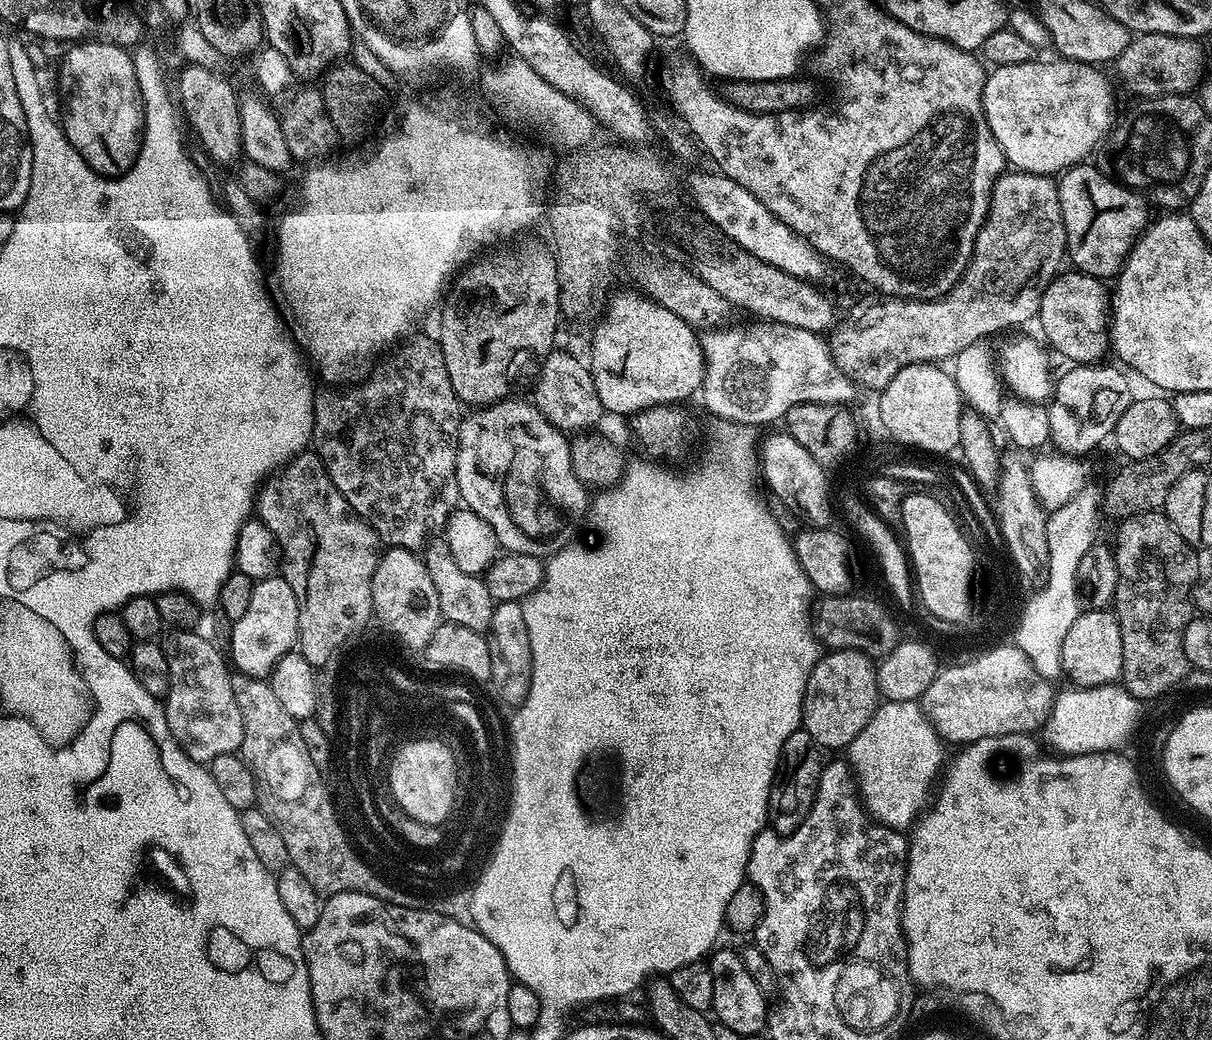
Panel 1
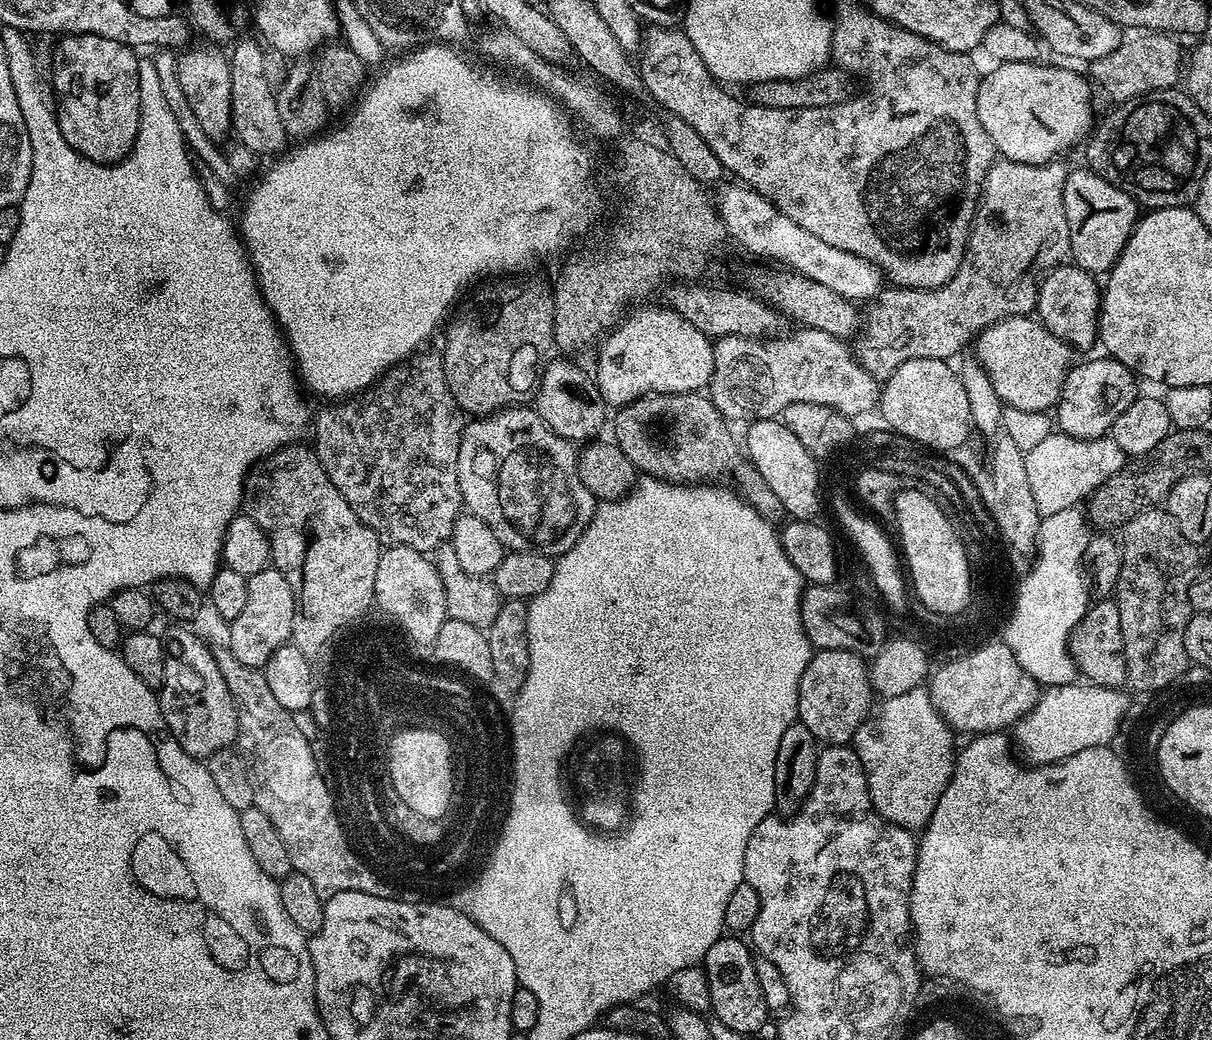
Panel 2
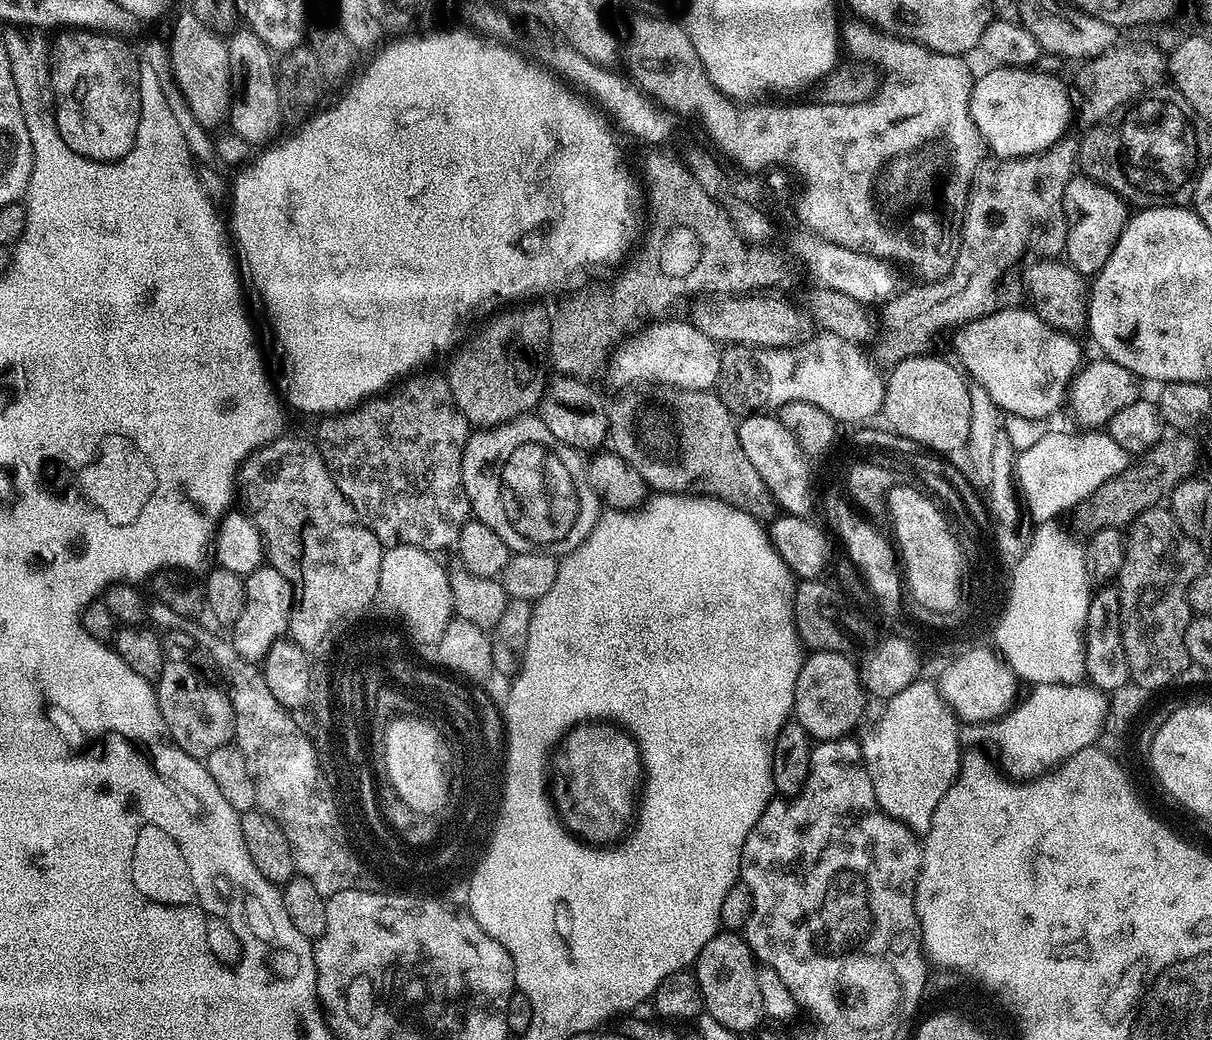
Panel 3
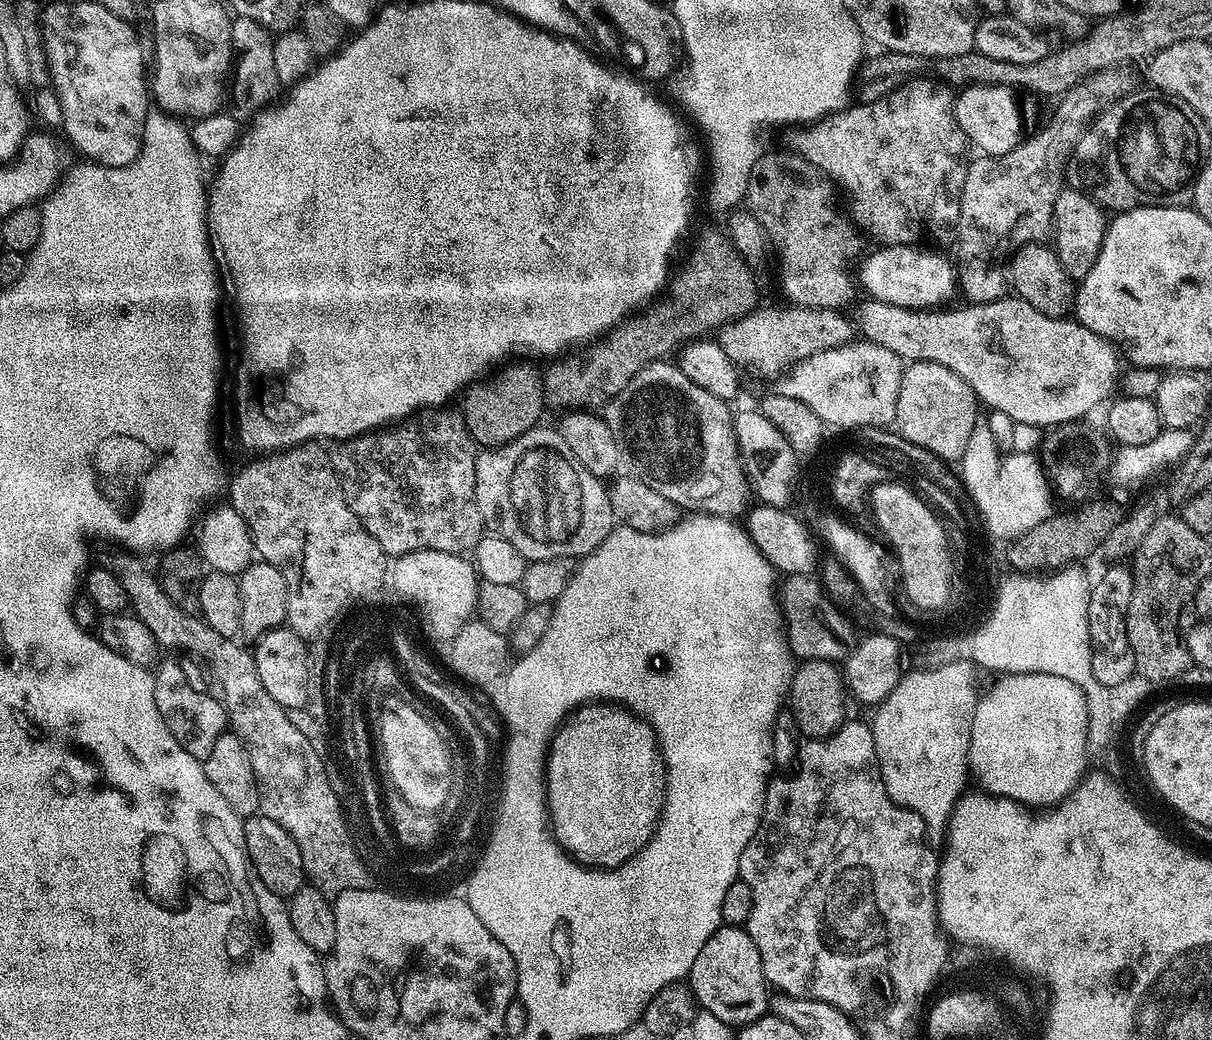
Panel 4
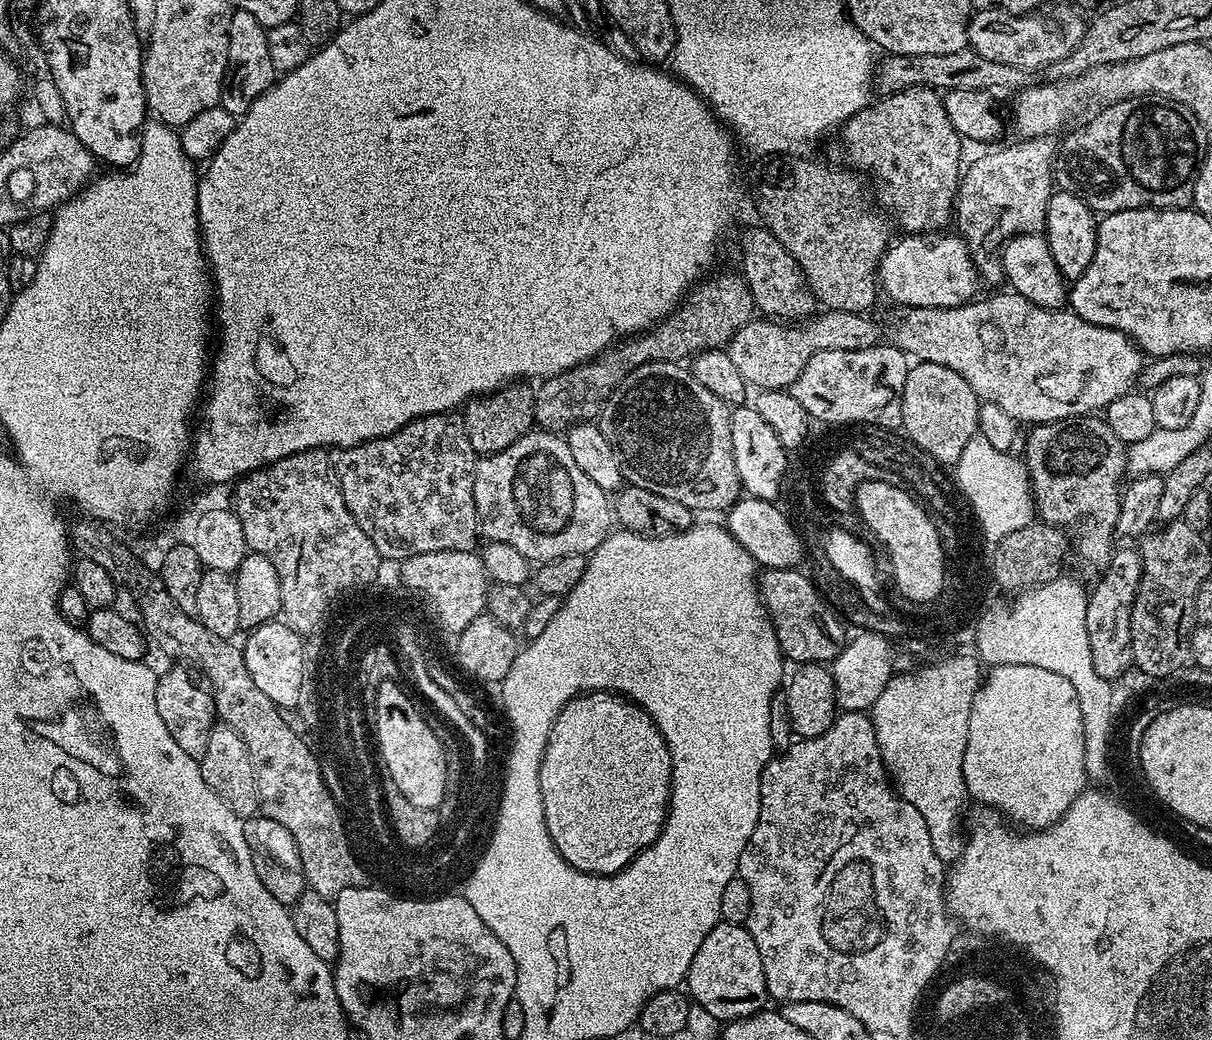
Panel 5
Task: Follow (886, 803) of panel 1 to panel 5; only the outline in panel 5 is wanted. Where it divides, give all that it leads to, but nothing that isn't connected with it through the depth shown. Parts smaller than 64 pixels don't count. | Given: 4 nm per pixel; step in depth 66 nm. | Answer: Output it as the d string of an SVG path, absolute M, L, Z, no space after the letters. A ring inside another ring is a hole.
M948 654L944 657L945 660L918 672L900 672L894 675L890 682L886 682L886 690L878 694L878 702L872 704L870 715L872 725L876 727L880 756L884 759L889 777L894 781L895 791L906 802L910 802L910 806L914 806L914 810L918 810L922 818L926 818L930 838L934 842L934 854L938 854L943 864L951 866L964 852L962 836L956 833L956 827L960 824L960 811L964 808L964 800L966 801L962 762L970 730L970 710L976 691L982 683L982 664L975 655L960 657Z

